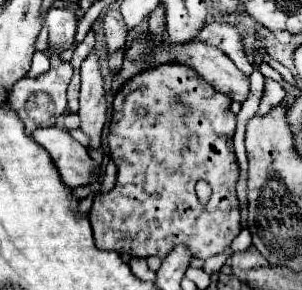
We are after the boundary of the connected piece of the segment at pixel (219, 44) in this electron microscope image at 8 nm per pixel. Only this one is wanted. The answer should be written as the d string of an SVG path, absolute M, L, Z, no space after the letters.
M208 22L198 38L202 42L208 42L208 46L216 46L218 50L222 50L244 74L252 74L252 64L246 60L244 42L236 26L224 22Z

